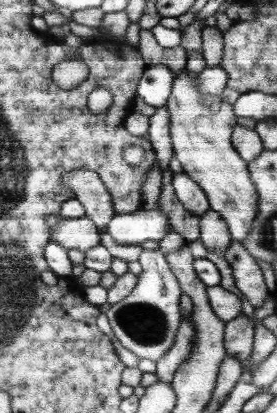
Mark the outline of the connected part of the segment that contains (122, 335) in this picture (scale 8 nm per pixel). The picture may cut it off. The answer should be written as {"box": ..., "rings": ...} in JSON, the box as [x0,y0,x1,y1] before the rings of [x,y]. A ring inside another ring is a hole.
{"box":[106,250,185,362],"rings":[[[143,250],[135,260],[142,266],[137,286],[126,299],[112,304],[106,315],[114,335],[124,348],[131,350],[139,359],[149,358],[159,362],[165,352],[171,350],[178,326],[185,323],[179,310],[183,292],[160,250]]]}

